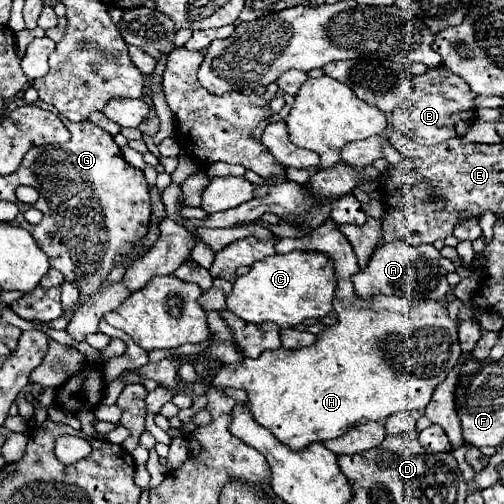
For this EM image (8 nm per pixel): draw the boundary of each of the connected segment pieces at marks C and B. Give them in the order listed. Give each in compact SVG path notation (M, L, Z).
M293 250L289 254L273 254L263 262L255 262L245 276L239 276L235 280L233 292L227 296L227 308L245 322L253 324L275 322L279 328L295 328L307 318L323 318L333 310L331 302L335 298L335 286L337 286L335 268L329 256L321 252L303 252L303 250Z
M431 68L427 74L413 78L413 92L393 110L393 128L417 144L431 146L447 142L449 138L463 136L467 132L475 116L473 98L475 94L459 76L447 72L447 68Z

